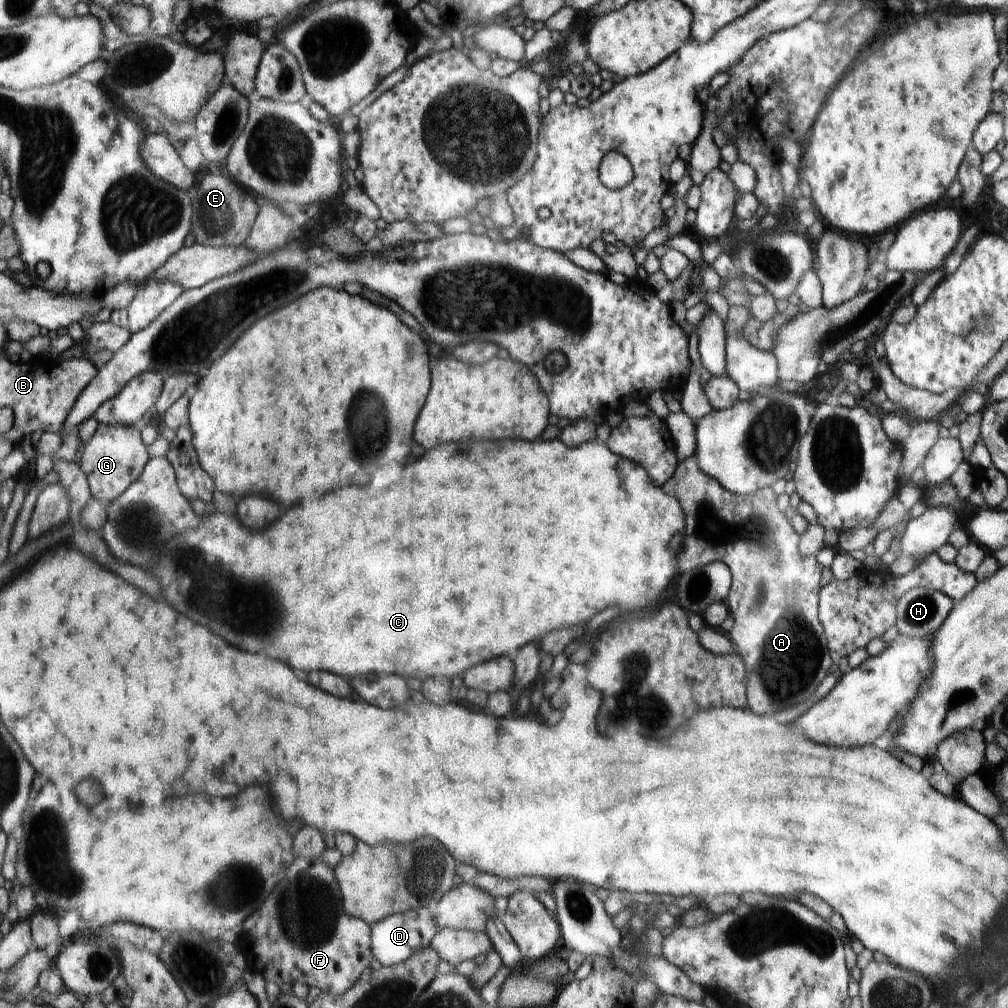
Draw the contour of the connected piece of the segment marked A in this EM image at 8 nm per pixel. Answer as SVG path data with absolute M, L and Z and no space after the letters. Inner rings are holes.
M695 456L681 460L675 475L661 489L668 496L678 498L684 512L680 570L686 572L716 561L726 564L730 570L731 587L724 603L734 618L734 626L730 630L732 645L742 657L748 672L748 708L760 715L772 715L777 710L791 706L812 704L813 694L832 664L818 616L823 567L814 557L800 556L799 535L791 520L778 509L777 495L771 487L760 488L760 491L746 496L730 493L700 470Z

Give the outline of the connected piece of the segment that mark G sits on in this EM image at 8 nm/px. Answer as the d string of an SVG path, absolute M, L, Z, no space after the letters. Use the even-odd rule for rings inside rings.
M99 423L92 439L81 446L76 459L88 479L92 496L106 505L122 495L150 462L147 447L135 425L108 426Z

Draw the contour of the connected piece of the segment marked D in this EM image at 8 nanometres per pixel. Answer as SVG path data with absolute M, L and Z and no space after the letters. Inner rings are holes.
M429 906L420 907L414 912L388 915L380 923L371 925L372 950L376 956L376 965L387 967L410 959L416 950L430 946L436 934L438 928Z

